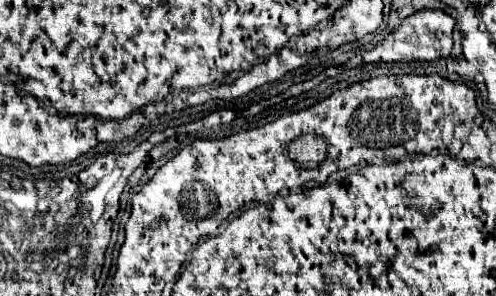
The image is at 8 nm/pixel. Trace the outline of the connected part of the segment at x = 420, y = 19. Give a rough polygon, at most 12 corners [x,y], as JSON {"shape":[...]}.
{"shape":[[419,10],[377,45],[370,62],[447,58],[455,20]]}

